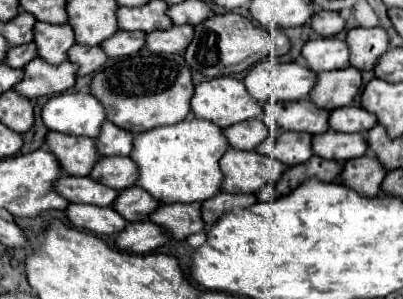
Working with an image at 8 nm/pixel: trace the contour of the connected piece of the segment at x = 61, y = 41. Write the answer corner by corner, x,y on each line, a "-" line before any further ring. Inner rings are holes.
36,22
34,44
38,48
38,58
50,64
60,64
66,60
66,50
74,44
74,30
66,24
54,26
48,22

